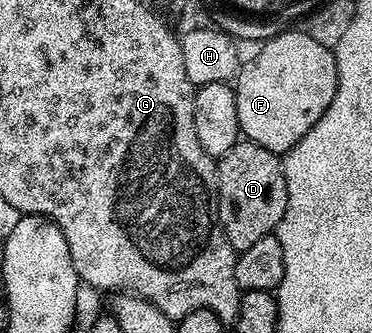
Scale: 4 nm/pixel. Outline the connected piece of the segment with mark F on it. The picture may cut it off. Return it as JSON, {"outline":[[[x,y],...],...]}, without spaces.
{"outline":[[[280,30],[271,40],[262,41],[258,45],[259,53],[247,60],[239,69],[238,77],[234,81],[235,97],[237,98],[237,122],[239,131],[246,139],[257,146],[265,146],[265,150],[276,154],[286,154],[329,110],[333,102],[333,94],[337,94],[337,62],[333,54],[325,46],[311,38],[309,34],[298,30]]]}

